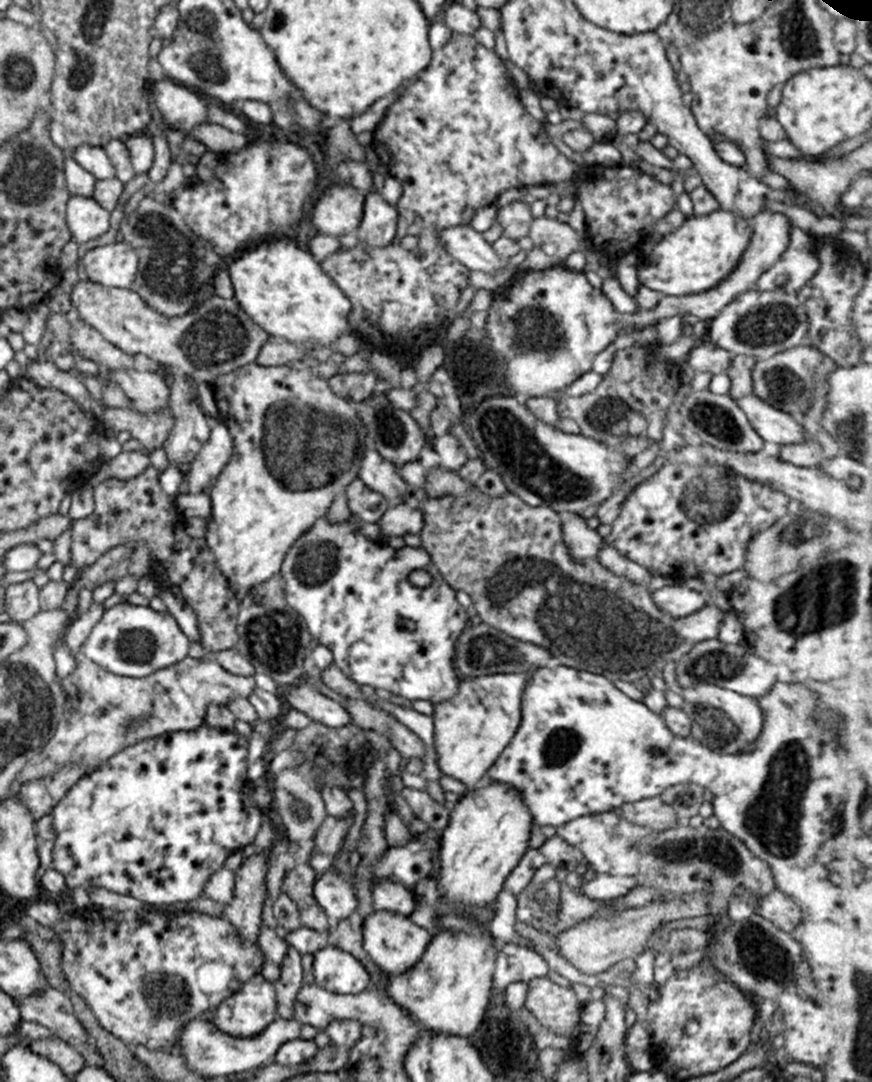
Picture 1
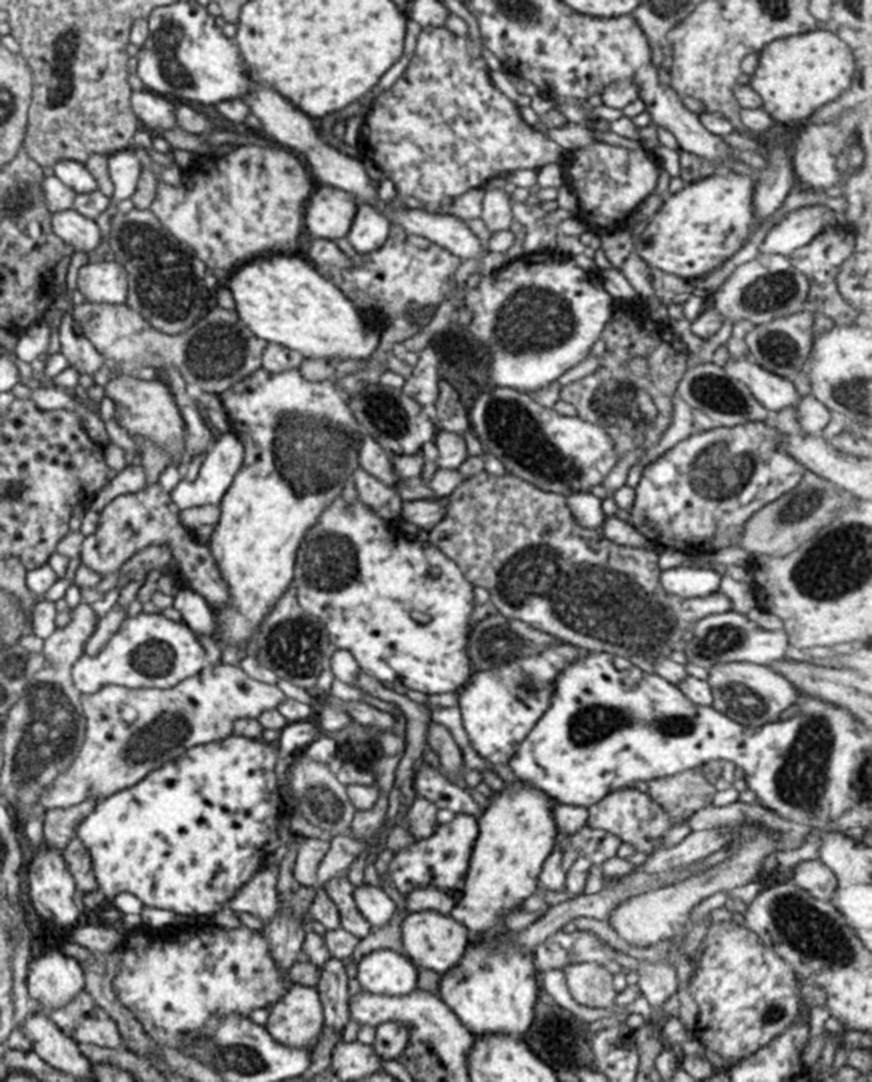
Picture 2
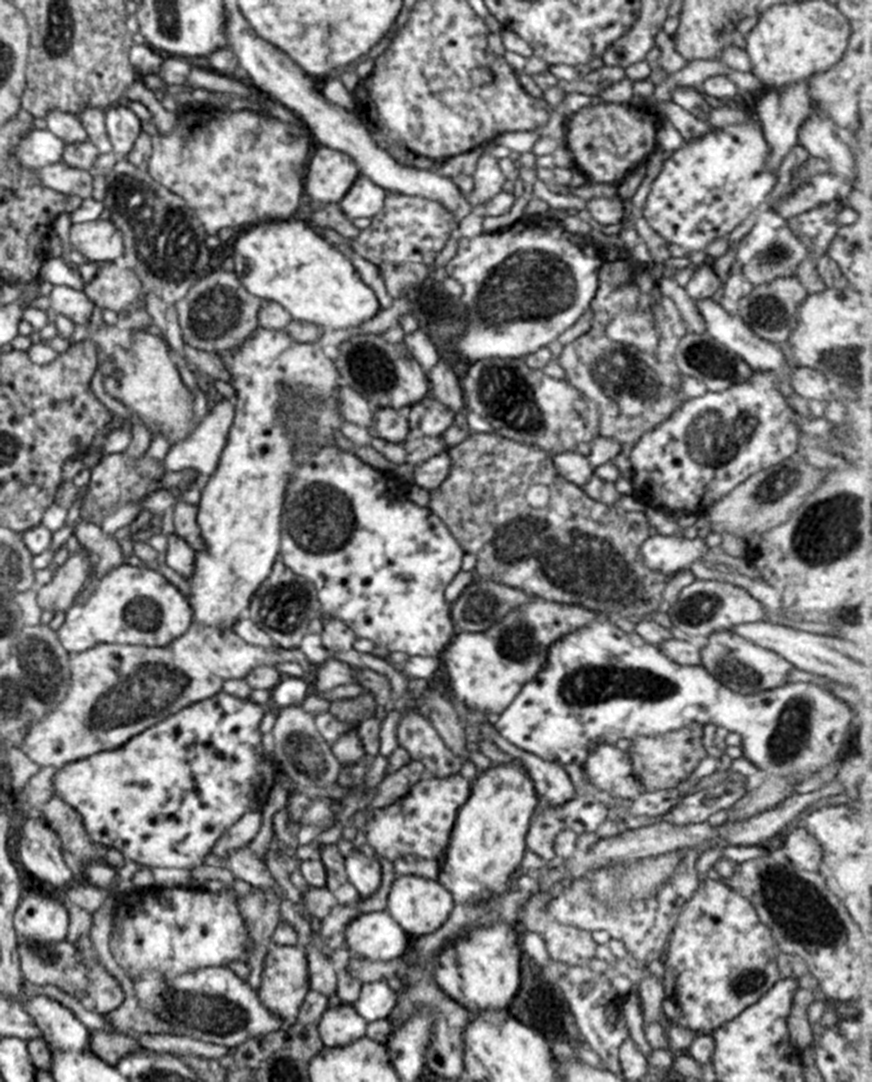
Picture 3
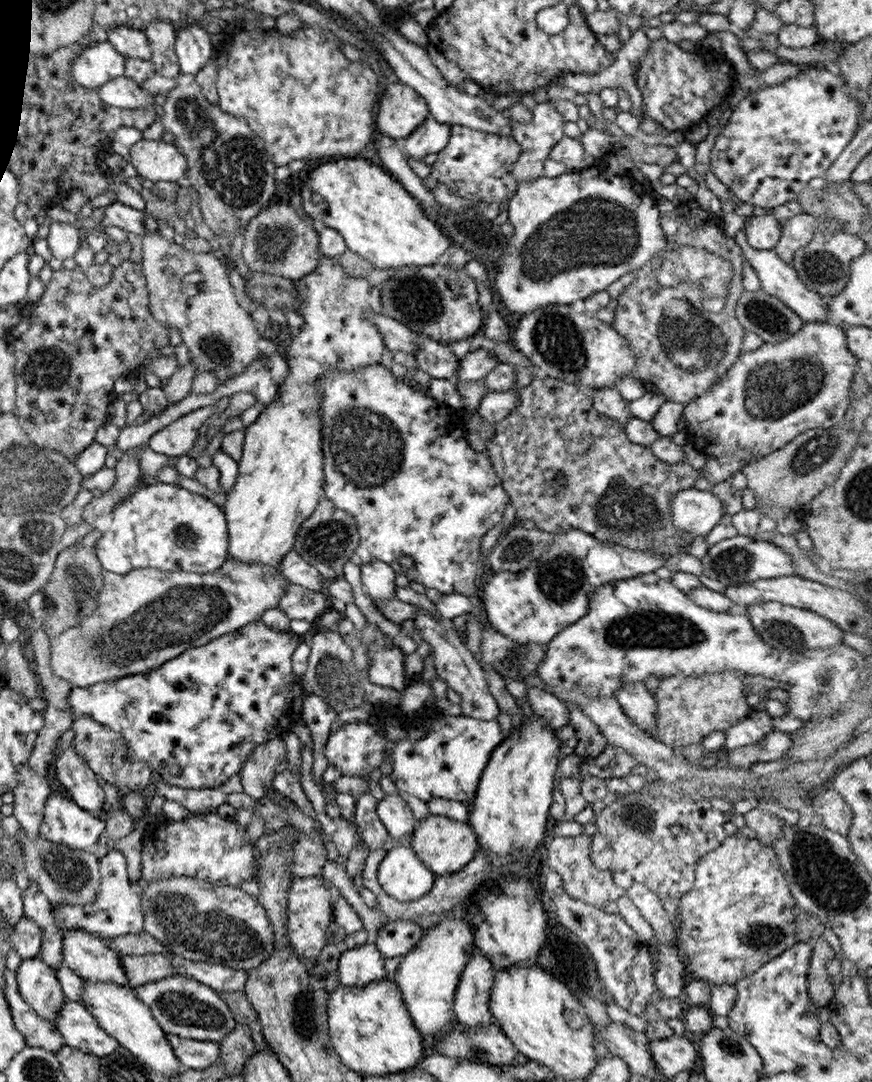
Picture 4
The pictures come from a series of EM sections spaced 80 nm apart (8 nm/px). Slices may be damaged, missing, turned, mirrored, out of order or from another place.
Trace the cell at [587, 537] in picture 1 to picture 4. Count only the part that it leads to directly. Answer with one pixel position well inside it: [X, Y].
[608, 402]

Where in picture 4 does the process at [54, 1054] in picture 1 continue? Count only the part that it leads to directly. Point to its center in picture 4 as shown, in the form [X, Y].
[138, 970]

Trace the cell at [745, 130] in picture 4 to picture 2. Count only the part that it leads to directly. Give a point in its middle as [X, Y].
[697, 229]

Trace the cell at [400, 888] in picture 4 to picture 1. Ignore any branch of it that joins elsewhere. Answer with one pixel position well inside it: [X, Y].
[337, 971]

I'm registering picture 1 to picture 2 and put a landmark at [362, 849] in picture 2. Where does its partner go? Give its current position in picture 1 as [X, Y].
[329, 850]

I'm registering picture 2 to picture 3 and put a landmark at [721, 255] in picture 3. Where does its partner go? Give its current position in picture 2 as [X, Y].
[727, 289]

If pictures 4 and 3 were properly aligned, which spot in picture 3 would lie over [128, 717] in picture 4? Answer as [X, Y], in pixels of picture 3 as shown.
[97, 797]

